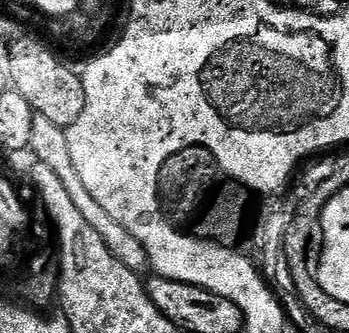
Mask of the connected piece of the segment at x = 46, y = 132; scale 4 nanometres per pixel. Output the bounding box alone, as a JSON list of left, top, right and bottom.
[31,113,149,274]

